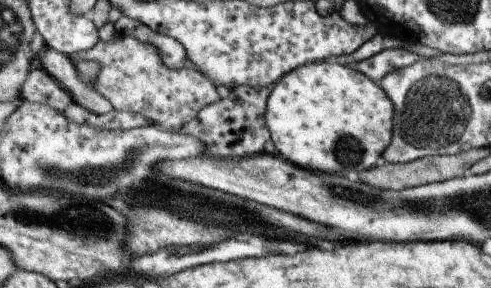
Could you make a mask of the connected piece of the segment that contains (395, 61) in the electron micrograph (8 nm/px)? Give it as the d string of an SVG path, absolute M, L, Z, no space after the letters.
M401 47L395 49L387 48L386 50L381 50L378 54L373 54L366 60L353 62L351 69L363 74L373 83L378 83L391 70L402 68L418 61L422 61L422 58L417 56L417 54L413 54L413 52L407 52L407 50L403 50Z

